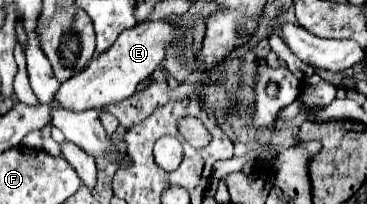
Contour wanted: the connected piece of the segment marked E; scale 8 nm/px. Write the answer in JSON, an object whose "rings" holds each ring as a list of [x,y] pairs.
{"rings":[[[166,22],[136,24],[130,30],[124,30],[106,52],[92,58],[90,66],[86,66],[82,72],[72,76],[72,80],[66,80],[60,86],[56,100],[60,102],[60,106],[70,108],[74,112],[102,108],[112,102],[122,102],[130,98],[136,92],[136,86],[160,66],[168,46],[174,46],[180,40],[182,40],[180,28],[170,26]]]}

